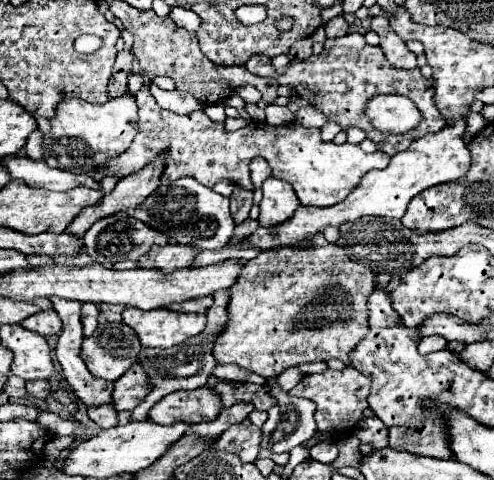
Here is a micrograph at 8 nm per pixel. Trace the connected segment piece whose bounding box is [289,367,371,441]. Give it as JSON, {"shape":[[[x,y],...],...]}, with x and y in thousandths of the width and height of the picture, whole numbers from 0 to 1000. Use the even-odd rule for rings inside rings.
{"shape":[[[698,765],[690,773],[678,769],[662,769],[654,777],[634,777],[634,781],[613,781],[613,790],[585,815],[585,823],[597,827],[621,827],[630,835],[638,835],[642,844],[642,890],[650,902],[646,919],[686,919],[698,910],[702,898],[711,898],[727,873],[735,873],[735,856],[743,852],[743,827],[747,827],[747,806],[751,794],[727,777],[715,765]]]}

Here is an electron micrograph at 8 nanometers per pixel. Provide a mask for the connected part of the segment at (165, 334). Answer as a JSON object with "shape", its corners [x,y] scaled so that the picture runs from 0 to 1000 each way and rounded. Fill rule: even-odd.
{"shape":[[[253,640],[249,673],[257,673],[294,723],[338,727],[407,694],[415,685],[415,656],[407,652],[354,652],[342,644],[285,648]]]}

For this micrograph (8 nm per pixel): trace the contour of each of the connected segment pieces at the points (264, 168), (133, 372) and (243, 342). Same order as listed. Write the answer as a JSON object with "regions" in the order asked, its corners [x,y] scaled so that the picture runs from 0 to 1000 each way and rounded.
{"regions":[[[[512,331],[512,340],[508,340],[508,377],[512,377],[512,390],[524,394],[540,369],[549,369],[549,352],[545,352],[540,335]]],[[[273,756],[249,785],[233,794],[233,815],[229,815],[229,848],[237,856],[269,856],[310,810],[306,790],[298,785],[294,769],[285,756]]],[[[642,490],[630,506],[634,515],[617,519],[536,523],[492,552],[476,594],[468,598],[464,677],[455,694],[439,702],[439,719],[431,723],[439,756],[480,756],[484,765],[540,790],[569,781],[585,765],[630,752],[690,748],[706,760],[706,735],[747,690],[743,623],[747,610],[759,606],[763,569],[735,548],[711,544],[698,527],[686,527],[686,515],[662,506],[654,490]]]]}

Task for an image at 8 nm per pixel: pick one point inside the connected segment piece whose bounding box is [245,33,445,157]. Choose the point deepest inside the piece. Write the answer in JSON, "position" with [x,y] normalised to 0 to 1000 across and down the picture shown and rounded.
{"position":[686,171]}

